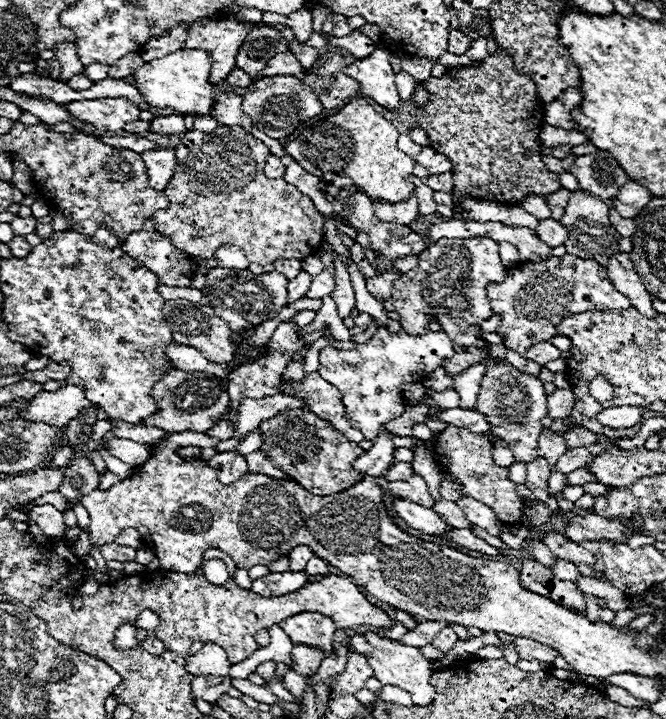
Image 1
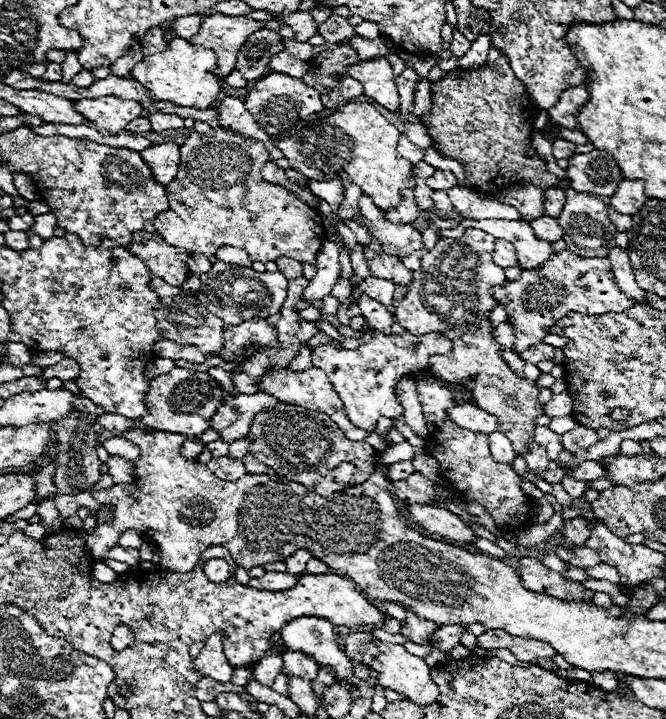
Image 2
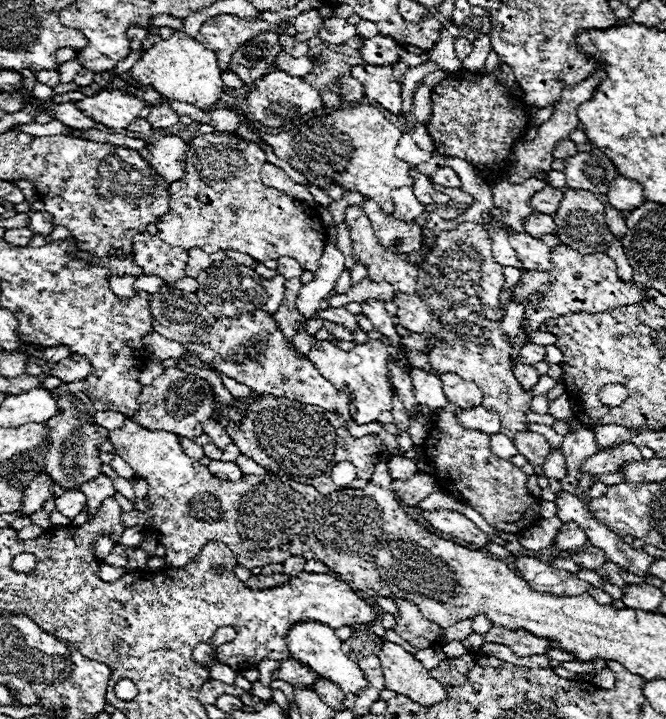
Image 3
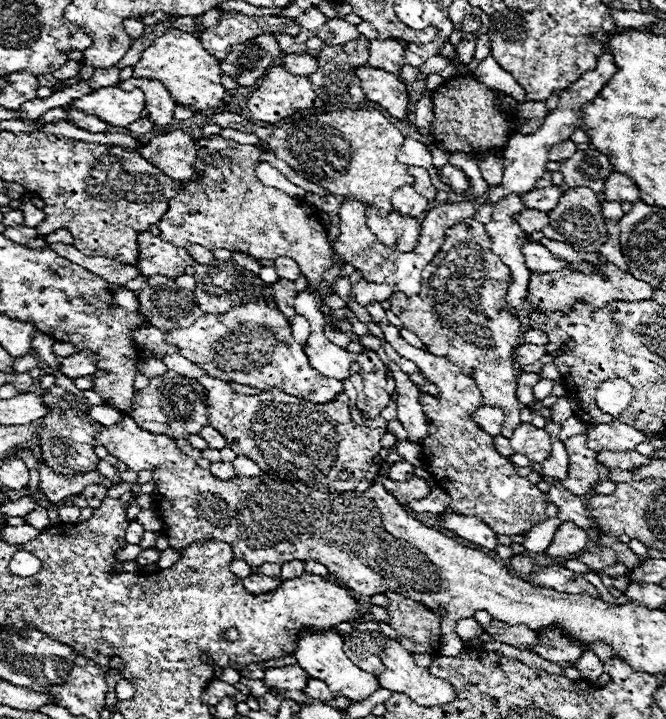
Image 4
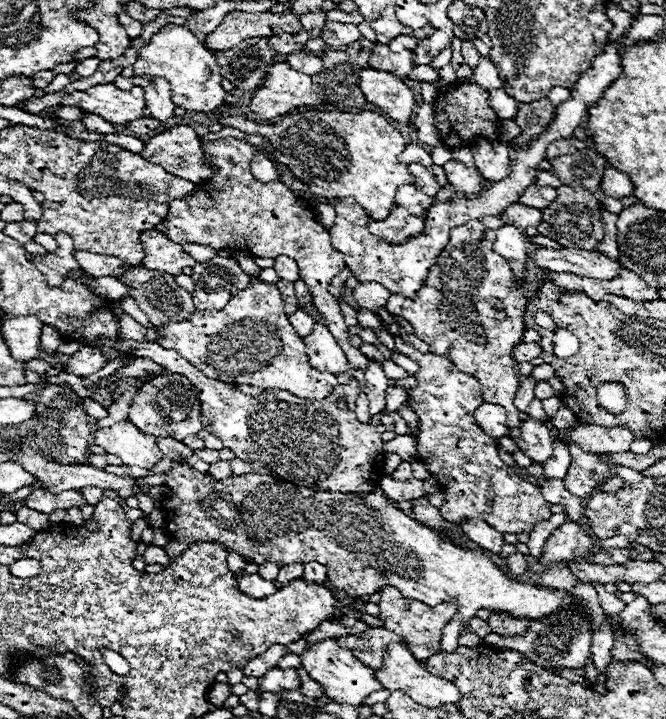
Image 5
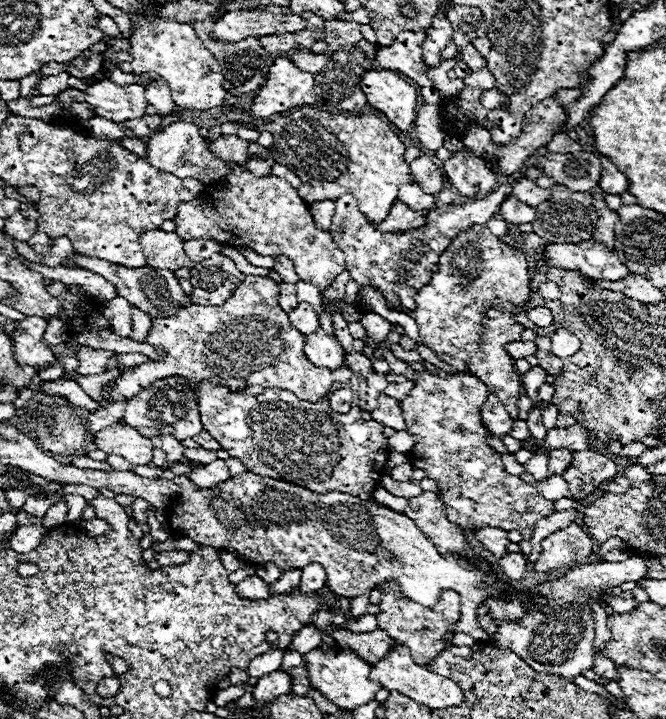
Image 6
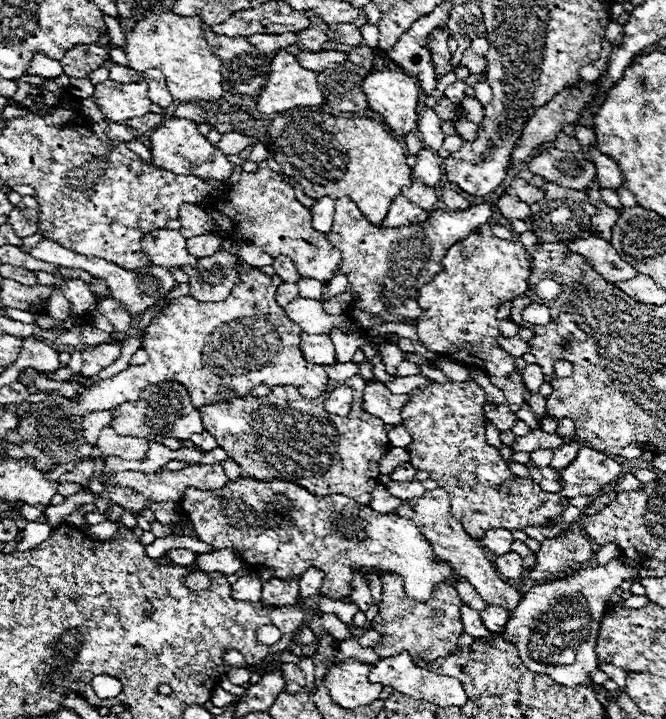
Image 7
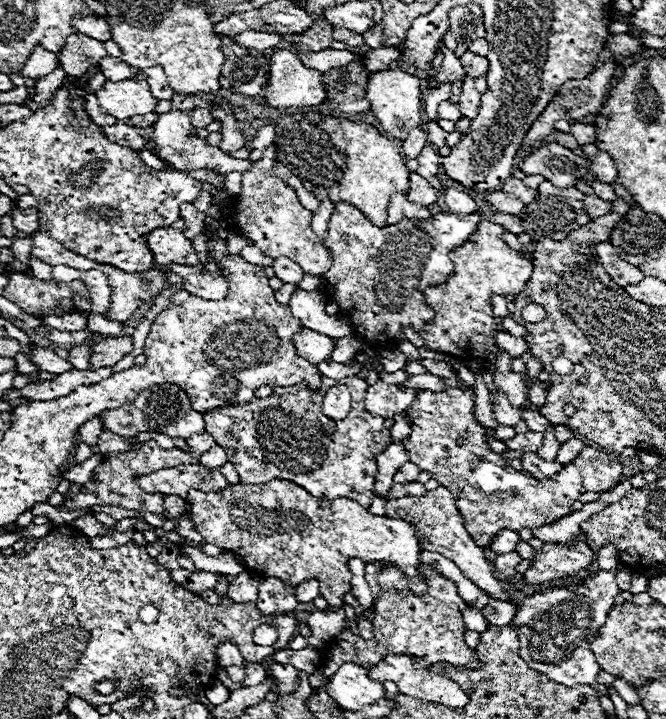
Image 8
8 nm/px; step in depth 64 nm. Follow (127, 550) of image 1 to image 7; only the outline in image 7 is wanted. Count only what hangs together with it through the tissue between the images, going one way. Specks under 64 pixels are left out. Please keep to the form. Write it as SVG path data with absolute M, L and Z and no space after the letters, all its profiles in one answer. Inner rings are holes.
M170 550L170 560L174 562L174 564L178 564L178 566L192 566L192 562L194 562L194 552L190 552L190 550Z

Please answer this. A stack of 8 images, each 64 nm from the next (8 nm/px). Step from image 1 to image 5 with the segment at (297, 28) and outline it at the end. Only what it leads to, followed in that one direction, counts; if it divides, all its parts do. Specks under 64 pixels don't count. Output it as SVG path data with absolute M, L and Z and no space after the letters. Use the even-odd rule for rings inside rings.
M308 12L300 15L300 22L304 30L294 36L296 42L306 44L312 38L320 38L320 28L323 27L326 21L326 14L322 12Z

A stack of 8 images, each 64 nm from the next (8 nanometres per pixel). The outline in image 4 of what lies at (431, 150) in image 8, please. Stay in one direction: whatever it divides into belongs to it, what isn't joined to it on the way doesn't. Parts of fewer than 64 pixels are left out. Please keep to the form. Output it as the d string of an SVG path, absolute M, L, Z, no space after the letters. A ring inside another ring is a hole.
M410 166L410 168L408 168L408 174L412 174L412 176L416 178L416 182L414 182L414 190L418 190L418 194L422 194L424 198L434 200L434 196L436 196L438 190L432 186L432 180L430 180L428 170L418 168L418 166Z

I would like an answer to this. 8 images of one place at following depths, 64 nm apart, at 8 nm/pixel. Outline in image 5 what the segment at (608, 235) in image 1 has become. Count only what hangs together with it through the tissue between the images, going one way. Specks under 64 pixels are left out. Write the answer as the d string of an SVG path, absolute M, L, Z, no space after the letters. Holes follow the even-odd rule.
M560 186L558 198L542 210L542 222L536 226L538 234L562 244L562 246L582 246L586 250L592 250L598 246L598 240L602 238L602 222L600 222L600 210L598 200L588 190L574 190L570 186Z

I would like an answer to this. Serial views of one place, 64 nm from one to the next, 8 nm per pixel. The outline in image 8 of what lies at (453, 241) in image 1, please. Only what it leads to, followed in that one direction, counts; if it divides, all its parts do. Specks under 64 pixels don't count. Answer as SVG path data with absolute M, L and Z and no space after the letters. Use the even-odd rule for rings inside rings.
M482 220L478 224L478 230L462 244L462 248L456 248L450 252L450 258L456 266L452 278L442 286L428 288L426 302L436 308L436 318L432 324L426 326L426 332L422 332L422 340L438 352L448 352L456 358L487 360L491 351L496 351L498 360L494 362L494 384L500 392L504 392L510 398L512 406L524 406L528 398L528 386L524 382L522 374L514 374L510 370L510 354L502 354L502 350L494 346L494 332L502 330L502 324L494 322L492 306L488 306L488 300L494 294L520 294L526 282L532 274L532 262L528 258L522 258L522 254L516 254L508 244L502 240L502 234L508 232L504 226Z

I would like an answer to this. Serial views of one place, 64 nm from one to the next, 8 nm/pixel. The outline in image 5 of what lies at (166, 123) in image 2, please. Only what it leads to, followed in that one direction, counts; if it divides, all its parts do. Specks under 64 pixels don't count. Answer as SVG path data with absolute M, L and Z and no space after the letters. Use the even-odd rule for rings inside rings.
M116 76L114 84L126 88L126 90L130 86L142 86L144 94L146 94L146 108L150 110L150 114L156 120L164 122L174 116L176 106L170 100L170 84L164 78L158 78L158 76L132 76L132 78Z

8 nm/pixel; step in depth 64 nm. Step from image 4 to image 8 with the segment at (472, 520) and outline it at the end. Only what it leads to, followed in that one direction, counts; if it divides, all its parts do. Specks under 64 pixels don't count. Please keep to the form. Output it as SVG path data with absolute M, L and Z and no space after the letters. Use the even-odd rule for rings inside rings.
M502 530L502 534L498 532L498 538L494 538L494 544L490 546L490 550L494 554L514 552L520 542L522 542L522 538L518 536L518 532L514 532L514 530Z

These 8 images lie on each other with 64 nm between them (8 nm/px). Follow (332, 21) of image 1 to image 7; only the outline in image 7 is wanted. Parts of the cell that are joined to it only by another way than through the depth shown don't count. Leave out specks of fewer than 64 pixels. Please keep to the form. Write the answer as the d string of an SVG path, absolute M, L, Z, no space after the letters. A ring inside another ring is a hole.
M330 24L326 34L332 42L338 42L338 44L348 44L348 46L362 44L362 34L354 24Z

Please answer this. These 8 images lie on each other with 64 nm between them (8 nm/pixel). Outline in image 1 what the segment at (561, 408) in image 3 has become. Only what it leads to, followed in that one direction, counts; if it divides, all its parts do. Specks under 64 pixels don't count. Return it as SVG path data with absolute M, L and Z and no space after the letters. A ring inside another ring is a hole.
M556 390L548 396L548 416L566 418L574 408L574 392L572 390Z

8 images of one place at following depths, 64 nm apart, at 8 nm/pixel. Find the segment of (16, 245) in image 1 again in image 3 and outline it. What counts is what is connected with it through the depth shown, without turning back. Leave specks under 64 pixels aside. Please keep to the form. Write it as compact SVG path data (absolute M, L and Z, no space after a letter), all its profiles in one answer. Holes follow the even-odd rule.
M30 228L6 230L6 234L4 234L6 242L14 242L14 244L18 244L18 246L28 246L28 244L30 244L30 240L32 240L32 236L34 236L34 232L32 232Z

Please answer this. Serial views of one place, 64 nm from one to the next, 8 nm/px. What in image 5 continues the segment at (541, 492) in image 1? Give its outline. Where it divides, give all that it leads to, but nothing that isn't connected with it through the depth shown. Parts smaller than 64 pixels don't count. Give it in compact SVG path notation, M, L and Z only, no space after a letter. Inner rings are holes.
M528 418L520 426L520 438L516 444L520 450L526 452L534 462L546 462L552 456L552 438L550 430L536 418Z

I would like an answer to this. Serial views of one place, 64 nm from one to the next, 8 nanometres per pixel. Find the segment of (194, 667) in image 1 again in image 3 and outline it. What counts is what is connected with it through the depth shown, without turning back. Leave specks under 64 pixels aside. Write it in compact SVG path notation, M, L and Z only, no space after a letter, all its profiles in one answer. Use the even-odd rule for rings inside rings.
M231 626L221 627L216 630L214 638L212 638L212 648L214 646L220 646L224 642L232 641L236 636L236 631ZM216 662L216 666L210 666L210 678L212 678L212 680L226 682L226 684L234 684L234 680L236 680L236 670L232 670L232 668L226 666L226 664Z

